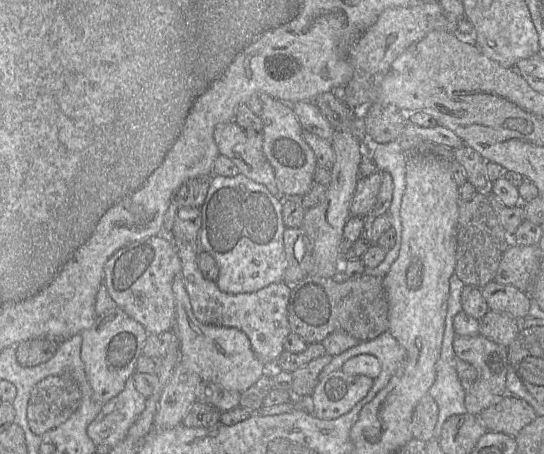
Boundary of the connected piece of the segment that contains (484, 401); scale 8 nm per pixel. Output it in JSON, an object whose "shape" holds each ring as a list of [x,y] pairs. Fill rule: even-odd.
{"shape":[[[476,335],[456,336],[453,341],[453,349],[458,359],[470,363],[478,372],[477,379],[469,385],[465,394],[465,407],[467,413],[478,416],[482,411],[507,394],[507,347],[499,345],[482,335]]]}

